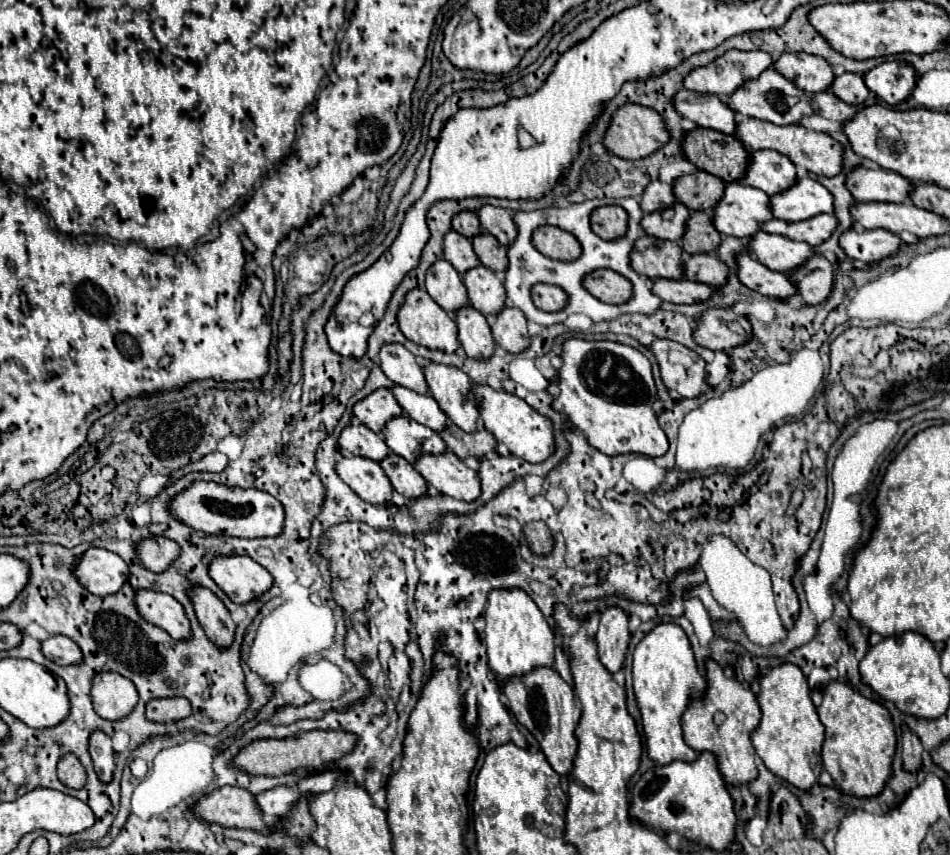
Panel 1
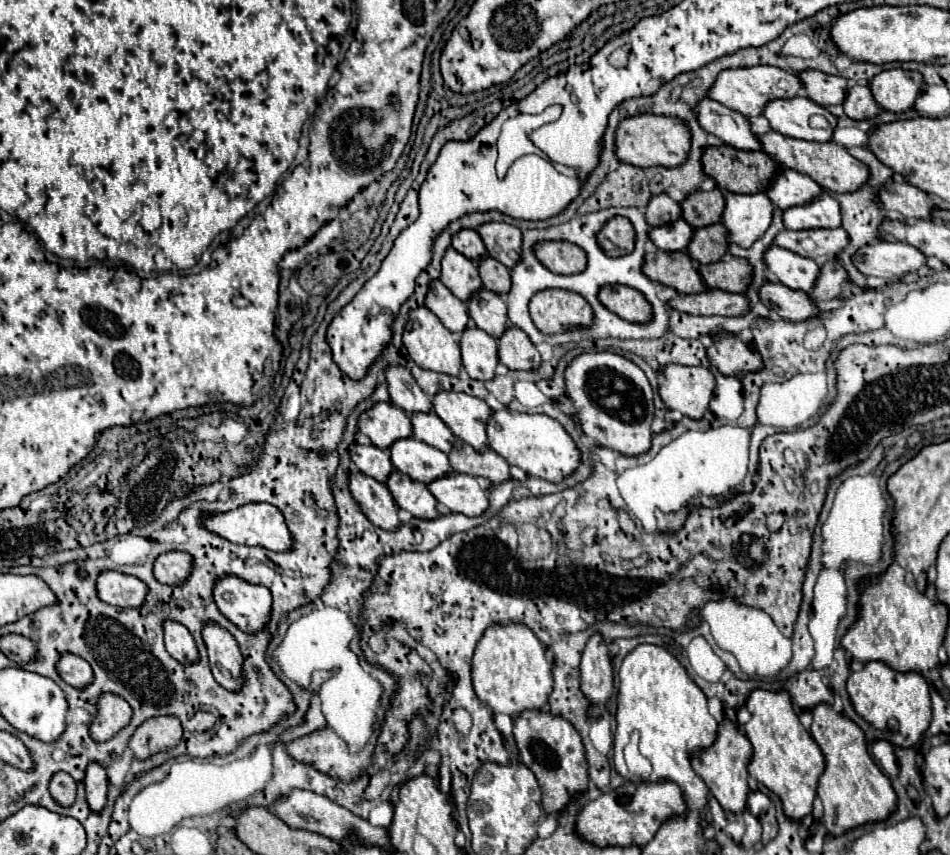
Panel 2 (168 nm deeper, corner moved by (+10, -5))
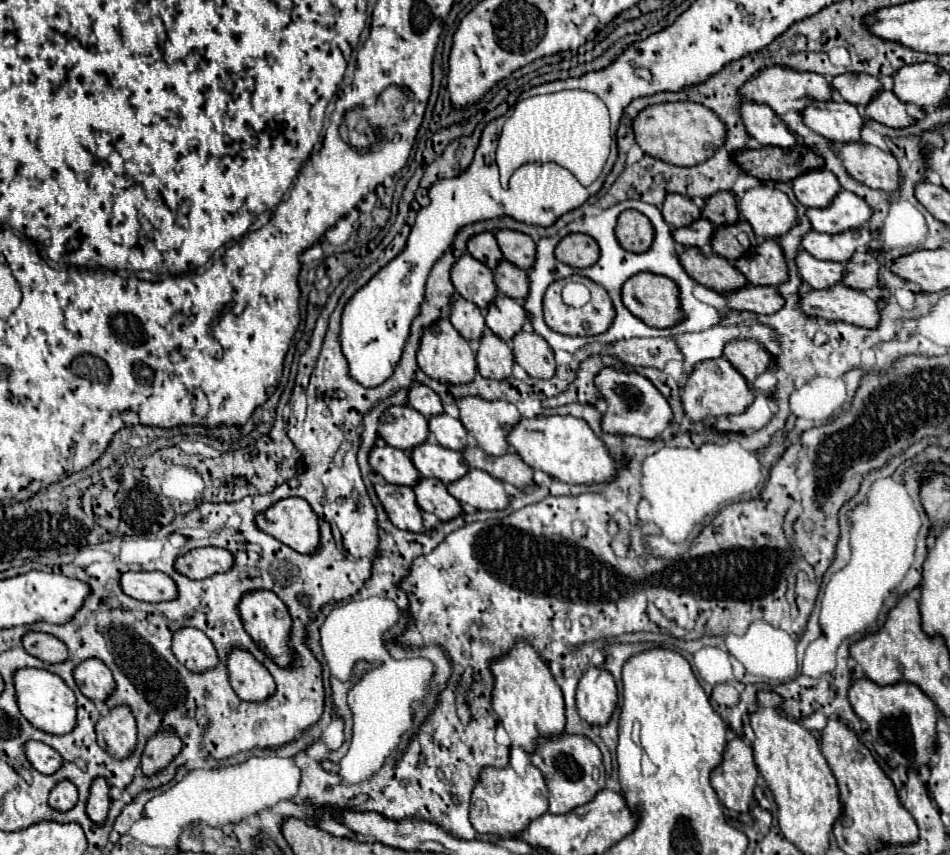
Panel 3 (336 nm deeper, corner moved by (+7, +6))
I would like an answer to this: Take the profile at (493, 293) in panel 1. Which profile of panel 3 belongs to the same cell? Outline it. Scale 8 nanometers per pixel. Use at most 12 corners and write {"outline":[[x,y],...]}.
{"outline":[[497,295],[487,307],[487,327],[511,341],[525,325],[523,305]]}

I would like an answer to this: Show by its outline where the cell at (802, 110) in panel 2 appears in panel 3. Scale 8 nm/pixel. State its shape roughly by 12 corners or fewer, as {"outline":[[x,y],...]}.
{"outline":[[815,101],[803,123],[833,143],[861,141],[865,115]]}

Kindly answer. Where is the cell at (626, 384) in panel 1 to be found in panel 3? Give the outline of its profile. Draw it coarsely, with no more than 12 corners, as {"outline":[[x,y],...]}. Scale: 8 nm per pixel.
{"outline":[[643,375],[595,377],[605,433],[657,439],[671,425],[667,399]]}

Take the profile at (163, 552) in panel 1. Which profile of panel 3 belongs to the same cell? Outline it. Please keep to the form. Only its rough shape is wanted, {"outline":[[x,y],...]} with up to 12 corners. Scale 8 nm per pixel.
{"outline":[[193,549],[175,569],[191,579],[205,579],[233,567],[227,549]]}

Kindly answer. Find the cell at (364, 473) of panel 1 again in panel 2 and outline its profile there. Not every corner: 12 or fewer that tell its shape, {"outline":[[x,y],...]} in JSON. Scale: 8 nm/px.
{"outline":[[350,474],[350,494],[374,526],[396,530],[398,508],[386,484]]}

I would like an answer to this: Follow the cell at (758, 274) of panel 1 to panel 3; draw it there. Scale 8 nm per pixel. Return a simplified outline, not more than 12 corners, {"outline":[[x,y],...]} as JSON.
{"outline":[[847,285],[801,293],[825,321],[881,325],[881,303]]}

